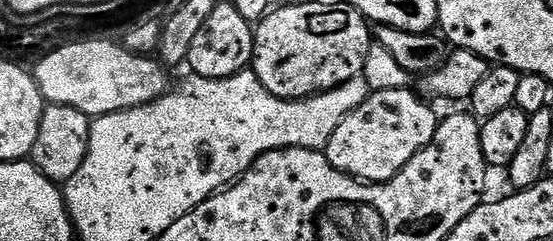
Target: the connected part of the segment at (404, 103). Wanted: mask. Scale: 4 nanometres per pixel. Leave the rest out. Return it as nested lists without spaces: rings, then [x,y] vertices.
[[[383,88],[380,92],[379,89],[372,91],[371,96],[365,98],[365,102],[361,102],[361,106],[357,106],[357,110],[353,110],[353,114],[349,114],[345,118],[345,122],[341,122],[341,126],[337,126],[337,130],[333,130],[333,138],[329,138],[329,142],[325,149],[331,165],[337,170],[341,170],[345,175],[353,177],[354,180],[362,180],[368,184],[383,184],[386,180],[392,180],[394,176],[396,176],[396,174],[398,174],[401,169],[421,151],[422,148],[427,146],[429,142],[433,140],[433,134],[439,125],[440,117],[438,115],[435,116],[434,110],[426,104],[428,101],[424,99],[422,95],[419,96],[414,96],[407,88]]]

